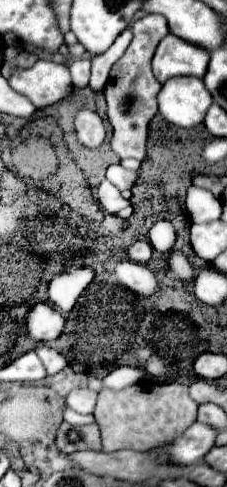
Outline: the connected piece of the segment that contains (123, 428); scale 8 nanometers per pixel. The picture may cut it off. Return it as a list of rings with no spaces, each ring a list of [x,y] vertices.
[[[180,382],[170,384],[136,384],[120,392],[102,390],[98,394],[94,418],[102,432],[102,450],[152,450],[178,440],[188,426],[196,422],[198,404],[188,396],[188,386]]]

